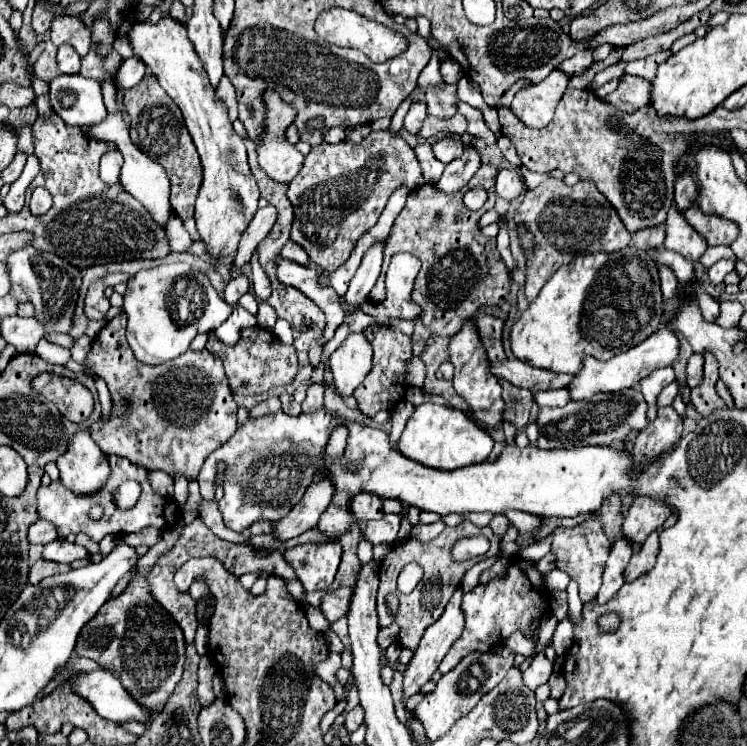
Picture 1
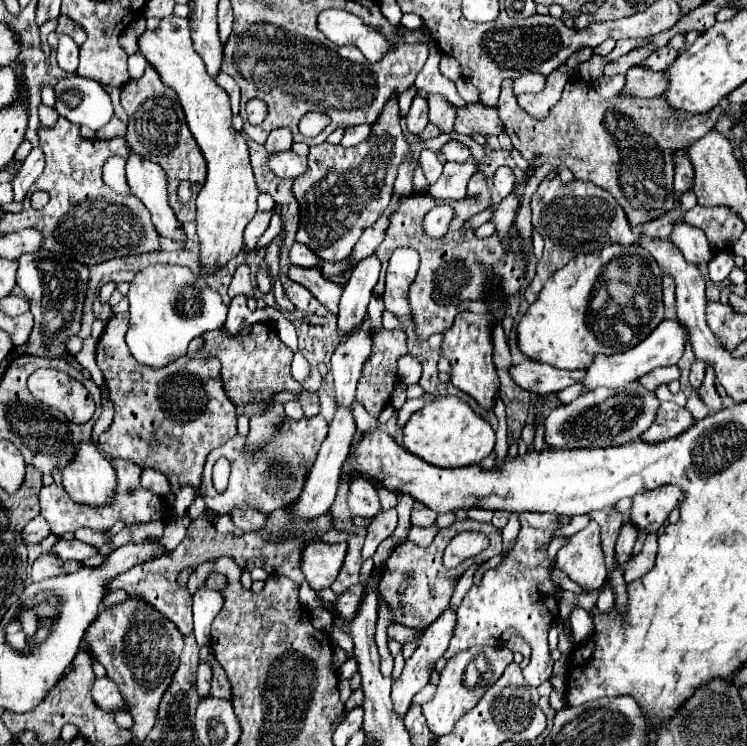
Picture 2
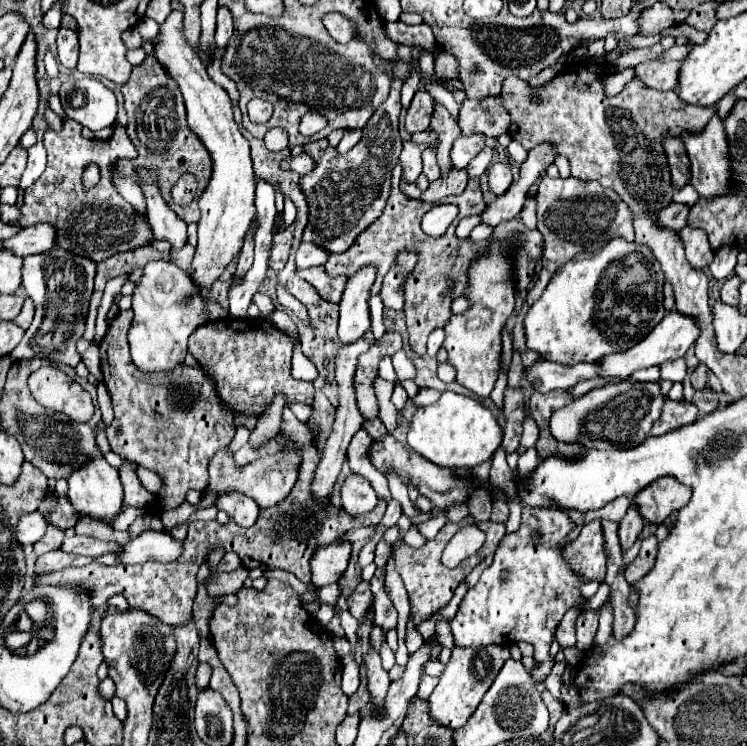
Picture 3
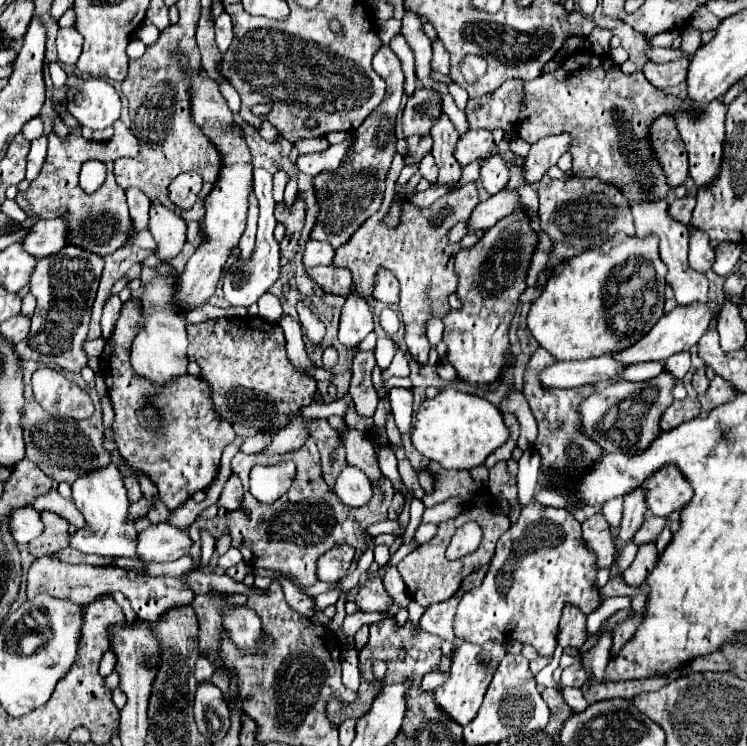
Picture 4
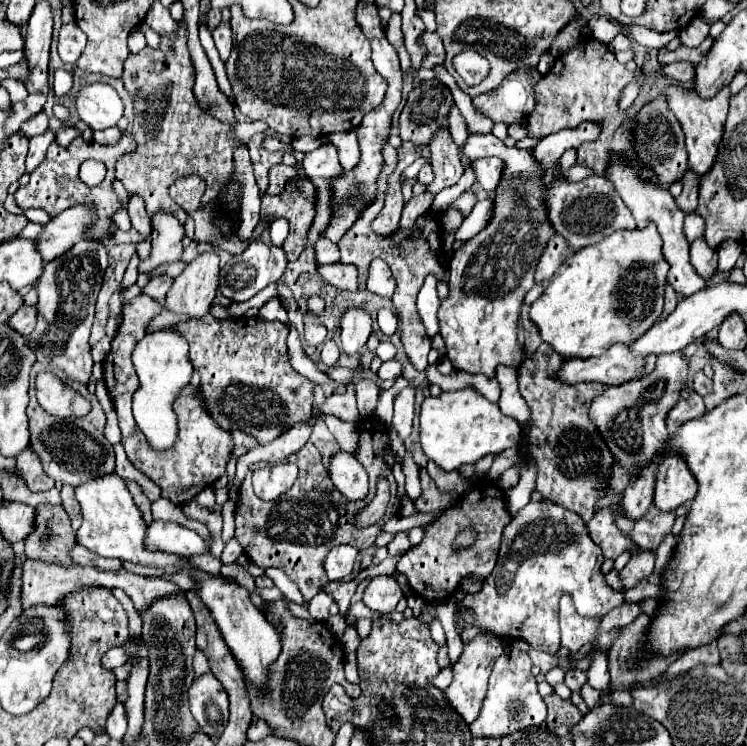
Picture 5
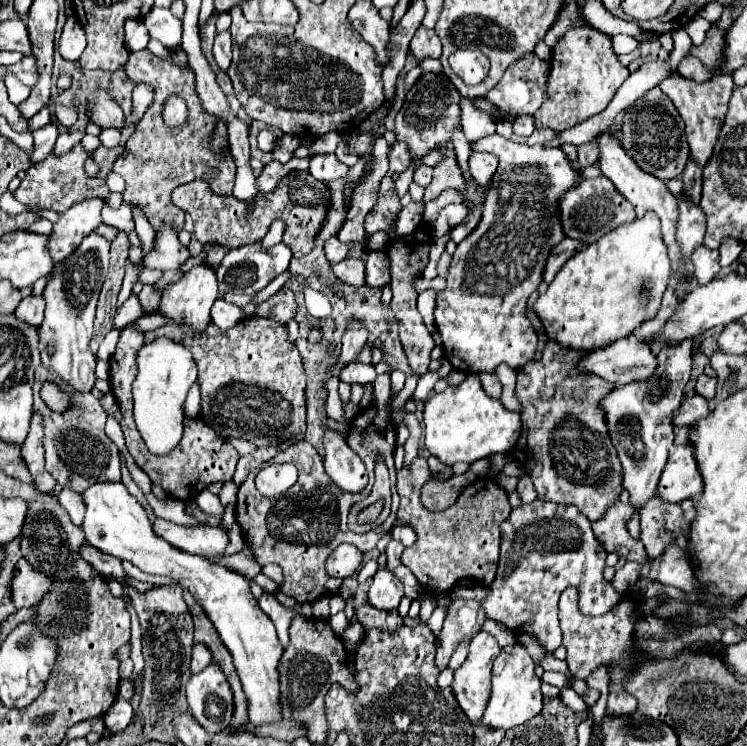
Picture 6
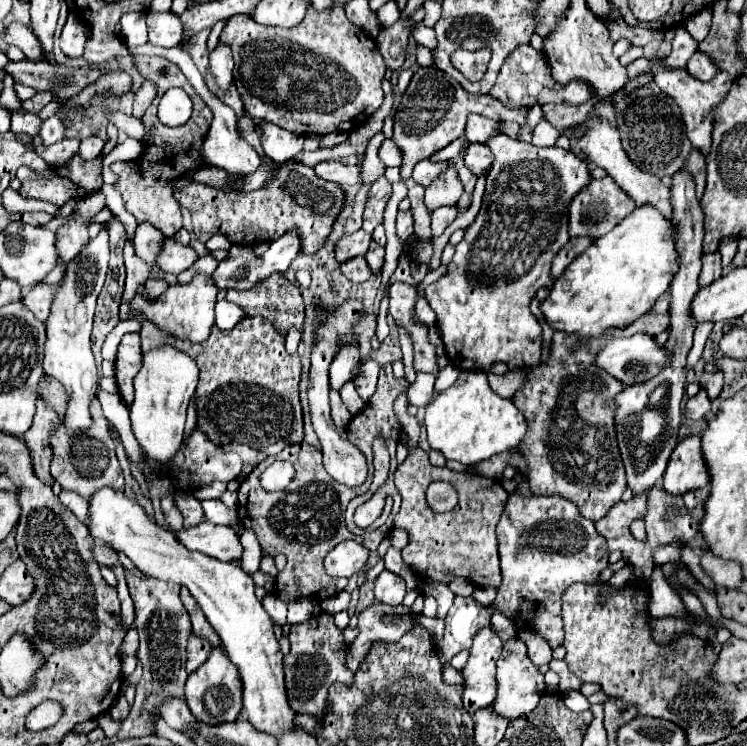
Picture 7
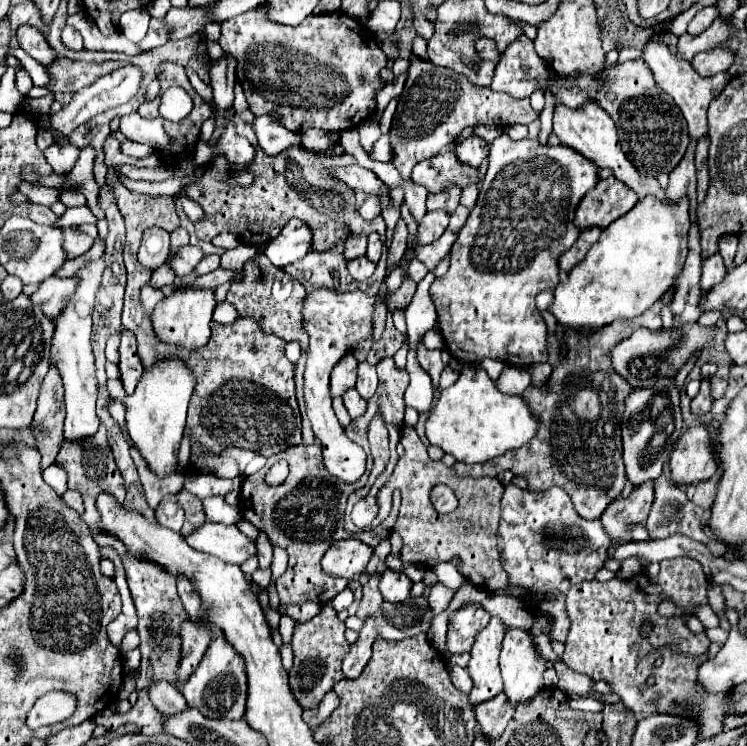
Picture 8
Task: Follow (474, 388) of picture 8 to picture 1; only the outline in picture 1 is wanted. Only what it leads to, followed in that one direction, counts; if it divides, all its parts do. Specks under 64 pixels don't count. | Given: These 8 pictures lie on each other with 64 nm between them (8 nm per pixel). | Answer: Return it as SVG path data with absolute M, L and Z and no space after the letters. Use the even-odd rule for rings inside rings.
M420 404L414 408L412 416L406 422L402 438L398 442L398 452L410 460L416 460L428 468L436 470L456 470L470 464L480 464L492 452L494 440L488 430L480 428L468 414L446 408L440 404Z

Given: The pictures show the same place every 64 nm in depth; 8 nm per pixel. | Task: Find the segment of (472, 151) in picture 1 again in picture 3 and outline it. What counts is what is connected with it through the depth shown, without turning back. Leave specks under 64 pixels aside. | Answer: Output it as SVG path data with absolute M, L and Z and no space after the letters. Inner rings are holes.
M452 166L448 174L442 174L440 180L432 182L432 184L428 186L428 190L422 192L420 200L424 200L424 202L438 202L438 200L442 200L442 198L446 198L446 196L462 194L464 188L466 188L466 184L468 184L466 168L460 170L460 168L454 168L454 166Z

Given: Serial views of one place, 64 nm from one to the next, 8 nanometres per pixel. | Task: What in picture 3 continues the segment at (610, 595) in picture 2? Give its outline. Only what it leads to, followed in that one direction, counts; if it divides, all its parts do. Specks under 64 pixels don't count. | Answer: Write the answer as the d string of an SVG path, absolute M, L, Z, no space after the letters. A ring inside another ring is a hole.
M610 600L600 606L600 628L596 632L594 644L602 646L602 644L606 644L608 638L612 638L612 604L610 604Z

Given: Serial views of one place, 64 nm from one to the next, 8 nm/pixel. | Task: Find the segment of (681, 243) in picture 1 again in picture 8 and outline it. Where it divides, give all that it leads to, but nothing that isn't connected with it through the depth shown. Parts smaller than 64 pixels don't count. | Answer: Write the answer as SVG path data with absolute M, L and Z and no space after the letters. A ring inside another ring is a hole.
M716 252L712 254L708 260L702 262L702 280L700 286L706 292L708 288L712 288L712 284L718 284L722 280L722 276L726 276L726 268L724 268L724 260L722 256Z

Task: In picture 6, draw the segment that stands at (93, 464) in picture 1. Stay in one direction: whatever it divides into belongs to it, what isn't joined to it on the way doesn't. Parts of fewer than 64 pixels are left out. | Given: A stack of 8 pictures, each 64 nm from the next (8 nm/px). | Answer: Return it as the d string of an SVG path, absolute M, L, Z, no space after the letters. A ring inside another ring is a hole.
M98 482L86 488L80 496L86 504L86 516L82 522L86 542L104 554L132 562L142 572L178 578L182 582L182 588L190 590L200 606L206 610L224 646L230 650L250 702L250 722L258 726L264 722L280 720L282 716L278 710L280 690L276 668L282 656L282 646L278 642L272 620L260 610L258 600L252 596L248 578L228 568L210 564L206 558L188 556L186 552L180 552L170 544L164 544L164 540L156 538L144 508L132 494L128 494L122 482Z

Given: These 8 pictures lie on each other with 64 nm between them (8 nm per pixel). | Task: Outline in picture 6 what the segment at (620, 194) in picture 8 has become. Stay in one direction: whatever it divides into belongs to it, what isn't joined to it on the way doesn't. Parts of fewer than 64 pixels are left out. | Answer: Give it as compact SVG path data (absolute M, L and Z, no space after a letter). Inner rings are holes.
M606 176L582 180L580 184L576 184L560 198L558 208L560 208L560 222L564 228L564 234L574 240L586 242L586 244L596 242L600 236L636 218L632 212L632 206L620 196L620 192L616 192L614 184Z

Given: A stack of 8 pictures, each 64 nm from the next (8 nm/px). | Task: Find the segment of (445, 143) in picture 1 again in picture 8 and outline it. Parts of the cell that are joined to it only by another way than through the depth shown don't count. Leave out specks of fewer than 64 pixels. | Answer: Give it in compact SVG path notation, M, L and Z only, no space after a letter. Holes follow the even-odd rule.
M500 134L492 144L490 144L490 164L488 164L488 172L484 178L484 184L480 188L480 196L478 202L474 206L474 210L470 212L464 228L460 230L460 236L456 240L456 244L452 246L452 260L450 260L450 268L442 278L436 278L430 286L430 296L432 302L436 306L438 312L438 320L440 320L440 332L444 336L444 342L448 346L448 352L452 354L452 358L456 358L458 362L472 362L476 364L476 360L484 360L484 358L496 358L502 360L504 364L510 366L518 366L518 368L532 368L540 362L546 362L548 354L546 354L546 324L540 316L540 312L536 310L536 294L542 290L554 290L558 284L558 258L562 252L566 252L578 238L580 230L574 226L574 212L576 212L576 204L582 200L582 196L594 188L594 184L598 182L598 168L596 164L592 164L590 160L584 160L584 156L580 156L578 152L572 152L572 148L568 146L540 146L538 140L510 140L508 134Z

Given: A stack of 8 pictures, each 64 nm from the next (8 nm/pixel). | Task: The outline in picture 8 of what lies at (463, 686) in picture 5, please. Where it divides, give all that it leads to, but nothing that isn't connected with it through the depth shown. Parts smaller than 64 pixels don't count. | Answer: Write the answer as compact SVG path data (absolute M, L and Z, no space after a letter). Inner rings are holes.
M492 616L490 624L476 634L470 652L470 662L466 666L472 678L472 690L468 694L470 706L492 700L496 694L502 692L502 680L498 668L502 638L504 638L504 630L502 630L502 620L498 616Z

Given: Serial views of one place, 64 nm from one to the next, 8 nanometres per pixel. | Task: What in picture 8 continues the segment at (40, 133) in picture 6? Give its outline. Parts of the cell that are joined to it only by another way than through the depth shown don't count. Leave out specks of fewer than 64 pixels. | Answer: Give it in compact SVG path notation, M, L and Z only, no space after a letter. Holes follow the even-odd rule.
M122 66L122 68L114 70L114 72L98 78L94 84L90 84L90 86L82 88L80 92L76 92L74 98L70 100L70 104L64 104L60 112L50 116L50 132L54 136L68 136L76 126L84 124L92 116L96 116L96 114L100 114L100 112L104 112L108 108L114 108L114 106L120 106L120 104L128 102L138 92L140 80L142 80L142 76L140 76L138 68L134 68L134 66Z

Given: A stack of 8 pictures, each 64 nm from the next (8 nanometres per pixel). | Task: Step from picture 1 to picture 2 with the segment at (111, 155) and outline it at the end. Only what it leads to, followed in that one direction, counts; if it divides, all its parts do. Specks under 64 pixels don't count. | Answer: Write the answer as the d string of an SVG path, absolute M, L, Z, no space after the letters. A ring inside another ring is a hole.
M110 156L102 168L102 180L120 194L130 194L128 184L124 184L124 158Z

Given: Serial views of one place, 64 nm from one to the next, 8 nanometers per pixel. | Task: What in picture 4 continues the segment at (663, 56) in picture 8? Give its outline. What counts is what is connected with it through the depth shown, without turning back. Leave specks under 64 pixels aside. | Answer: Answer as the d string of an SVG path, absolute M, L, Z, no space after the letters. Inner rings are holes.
M714 100L704 108L704 120L684 120L684 116L676 120L678 132L690 156L690 178L694 180L696 188L708 188L720 174L722 146L724 146L724 116L726 116L726 106L722 104L722 100Z

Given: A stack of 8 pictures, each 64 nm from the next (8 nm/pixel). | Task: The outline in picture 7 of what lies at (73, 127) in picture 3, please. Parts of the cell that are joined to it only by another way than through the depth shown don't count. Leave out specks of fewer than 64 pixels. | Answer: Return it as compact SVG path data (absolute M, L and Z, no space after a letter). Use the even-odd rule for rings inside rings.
M144 81L141 87L135 92L132 111L133 116L141 119L156 96L157 86L150 81ZM78 154L70 158L68 164L64 166L50 166L48 170L40 172L40 178L28 178L22 182L22 188L18 190L20 196L24 198L36 198L36 200L46 200L58 208L62 208L68 200L80 200L86 198L102 188L102 154L96 156L90 162L84 162Z

